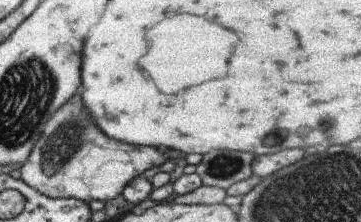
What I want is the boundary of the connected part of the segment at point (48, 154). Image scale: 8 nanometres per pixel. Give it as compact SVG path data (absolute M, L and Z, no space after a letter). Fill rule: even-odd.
M73 95L59 111L51 115L29 157L21 165L20 178L50 198L72 197L89 203L93 199L115 199L143 171L159 167L167 155L155 147L135 147L103 135L97 123L85 111L81 95Z

